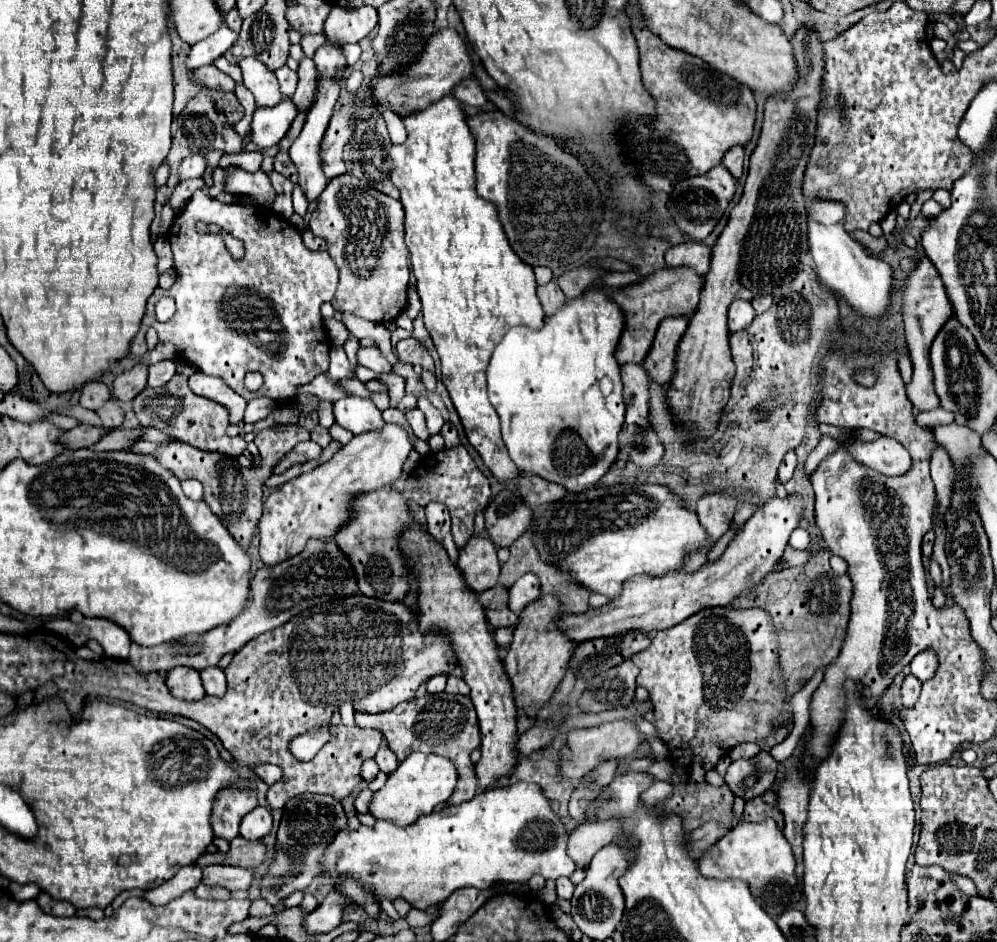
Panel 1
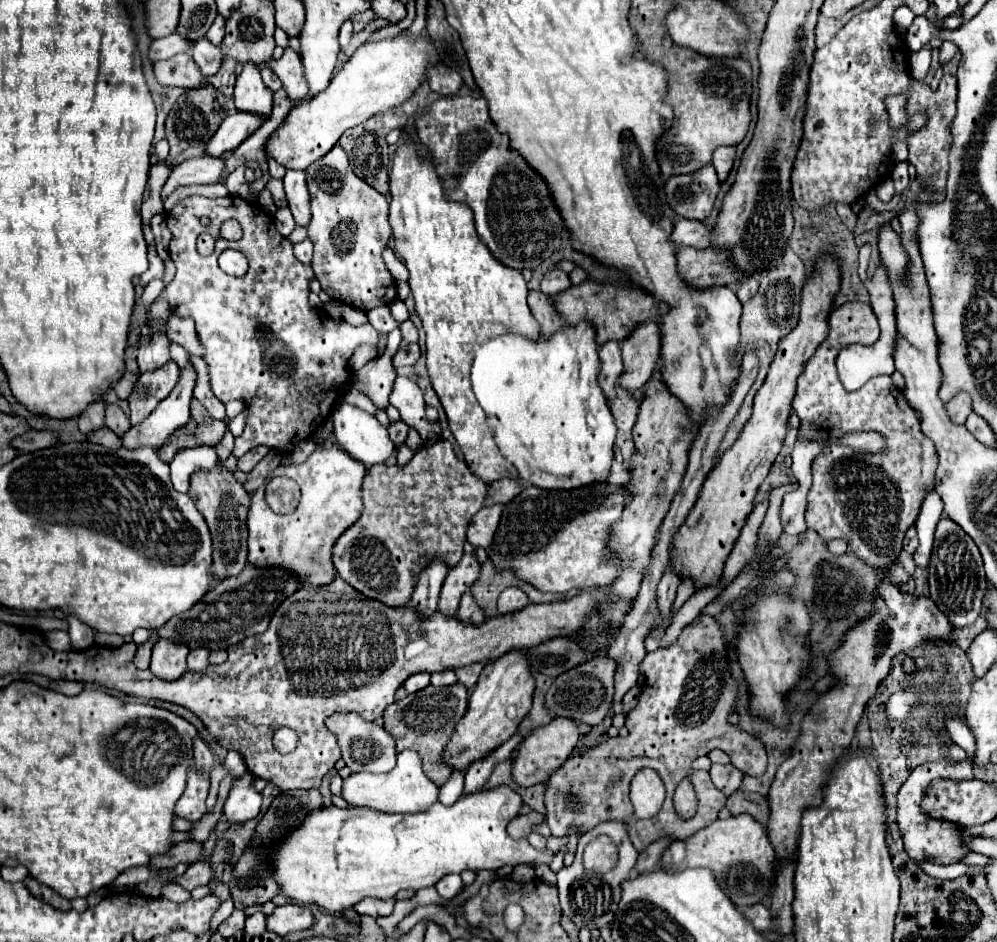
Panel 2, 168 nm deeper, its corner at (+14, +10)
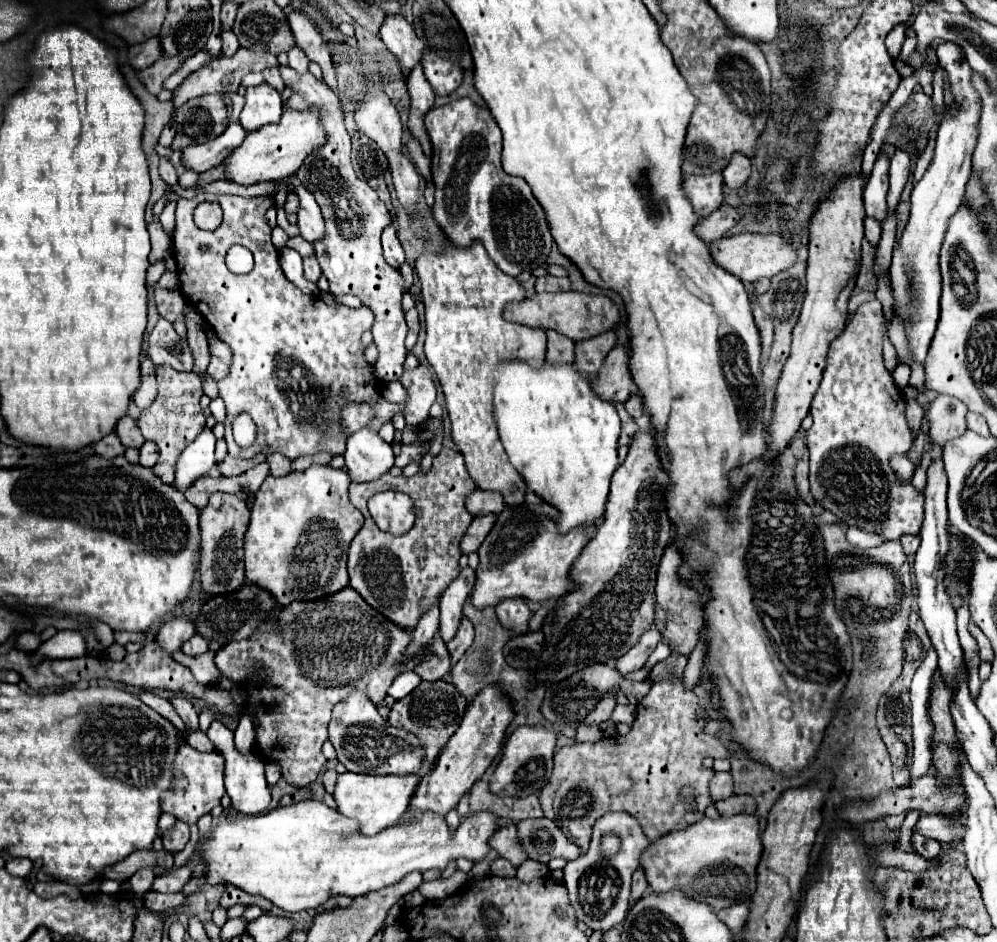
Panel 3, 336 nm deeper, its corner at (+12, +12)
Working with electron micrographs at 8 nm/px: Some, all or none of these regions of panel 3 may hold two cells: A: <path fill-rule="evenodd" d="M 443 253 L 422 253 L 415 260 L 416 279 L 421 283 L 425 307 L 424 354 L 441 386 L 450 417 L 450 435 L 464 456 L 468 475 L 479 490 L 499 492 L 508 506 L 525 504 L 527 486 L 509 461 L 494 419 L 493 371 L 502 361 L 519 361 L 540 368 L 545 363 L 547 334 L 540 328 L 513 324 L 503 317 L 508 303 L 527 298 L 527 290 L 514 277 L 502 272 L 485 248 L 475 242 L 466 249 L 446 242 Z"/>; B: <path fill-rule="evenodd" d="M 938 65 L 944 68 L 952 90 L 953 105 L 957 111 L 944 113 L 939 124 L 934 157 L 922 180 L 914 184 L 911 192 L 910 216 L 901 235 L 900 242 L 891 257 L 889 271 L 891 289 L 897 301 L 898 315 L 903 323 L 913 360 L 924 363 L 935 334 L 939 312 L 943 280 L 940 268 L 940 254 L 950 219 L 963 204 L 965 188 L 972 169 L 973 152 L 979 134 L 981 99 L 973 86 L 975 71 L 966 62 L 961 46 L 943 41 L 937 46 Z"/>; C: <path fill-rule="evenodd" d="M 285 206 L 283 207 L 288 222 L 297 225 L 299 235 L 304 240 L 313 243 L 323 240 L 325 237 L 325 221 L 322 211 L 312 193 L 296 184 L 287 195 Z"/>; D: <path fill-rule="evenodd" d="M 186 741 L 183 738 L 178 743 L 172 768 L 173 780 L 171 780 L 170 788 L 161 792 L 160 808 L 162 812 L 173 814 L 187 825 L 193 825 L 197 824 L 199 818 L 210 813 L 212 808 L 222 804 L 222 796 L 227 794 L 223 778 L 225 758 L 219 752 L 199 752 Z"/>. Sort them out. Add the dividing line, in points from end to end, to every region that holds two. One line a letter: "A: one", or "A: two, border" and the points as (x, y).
A: one
B: one
C: two, border (293, 188), (299, 200), (296, 215), (297, 224)
D: one

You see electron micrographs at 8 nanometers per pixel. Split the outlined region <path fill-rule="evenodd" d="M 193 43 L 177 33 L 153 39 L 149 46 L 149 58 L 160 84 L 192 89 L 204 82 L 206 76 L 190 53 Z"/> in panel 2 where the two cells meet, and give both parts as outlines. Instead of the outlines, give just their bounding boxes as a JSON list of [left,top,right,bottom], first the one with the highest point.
[[149,34,193,63],[153,52,206,89]]

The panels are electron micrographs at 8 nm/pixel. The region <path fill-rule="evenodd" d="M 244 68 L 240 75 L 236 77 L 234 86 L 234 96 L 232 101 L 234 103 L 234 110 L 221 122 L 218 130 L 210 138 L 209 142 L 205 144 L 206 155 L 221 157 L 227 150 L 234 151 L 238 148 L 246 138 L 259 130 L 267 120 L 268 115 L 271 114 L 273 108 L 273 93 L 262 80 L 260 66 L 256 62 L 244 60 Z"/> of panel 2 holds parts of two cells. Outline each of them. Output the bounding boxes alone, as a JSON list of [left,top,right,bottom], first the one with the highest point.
[[234,60,273,117],[205,110,267,157]]

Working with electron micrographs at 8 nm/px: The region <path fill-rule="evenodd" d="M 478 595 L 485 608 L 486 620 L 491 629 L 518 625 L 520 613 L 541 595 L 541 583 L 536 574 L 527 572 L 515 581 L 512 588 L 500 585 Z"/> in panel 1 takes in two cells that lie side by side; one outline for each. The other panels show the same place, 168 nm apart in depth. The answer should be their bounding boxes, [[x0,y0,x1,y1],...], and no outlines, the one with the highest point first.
[[508,572,541,617],[477,585,519,629]]

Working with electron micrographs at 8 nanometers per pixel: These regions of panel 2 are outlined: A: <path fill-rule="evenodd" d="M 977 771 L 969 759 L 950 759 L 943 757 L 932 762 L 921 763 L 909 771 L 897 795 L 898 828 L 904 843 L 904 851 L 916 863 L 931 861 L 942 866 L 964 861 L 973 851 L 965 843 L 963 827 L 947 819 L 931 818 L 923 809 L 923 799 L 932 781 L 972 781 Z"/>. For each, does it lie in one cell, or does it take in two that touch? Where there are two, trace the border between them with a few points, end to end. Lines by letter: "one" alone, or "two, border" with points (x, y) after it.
A: one

